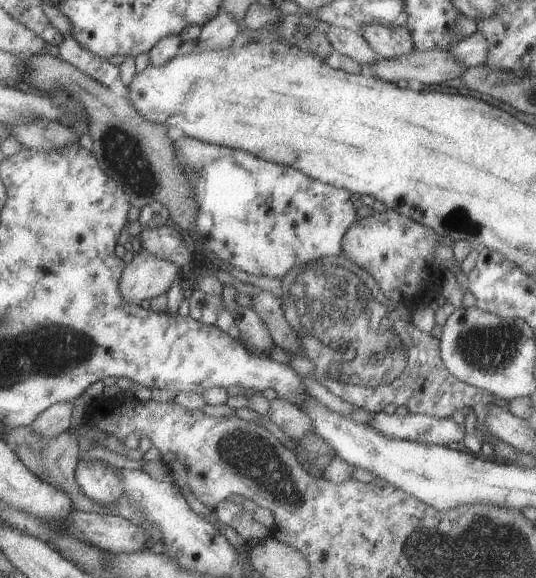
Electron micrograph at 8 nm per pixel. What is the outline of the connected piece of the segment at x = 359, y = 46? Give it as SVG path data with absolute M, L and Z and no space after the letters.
M329 27L329 31L325 35L327 35L327 41L331 43L331 47L335 49L335 53L347 55L363 67L371 65L377 59L377 53L367 45L363 35L359 35L355 31L341 29L341 27Z

